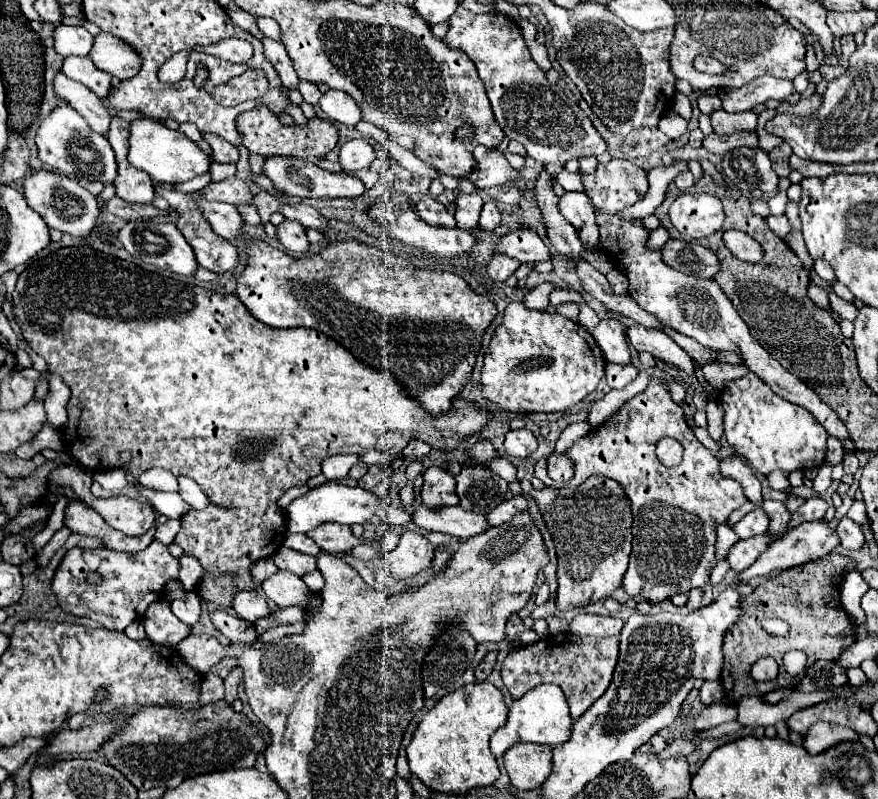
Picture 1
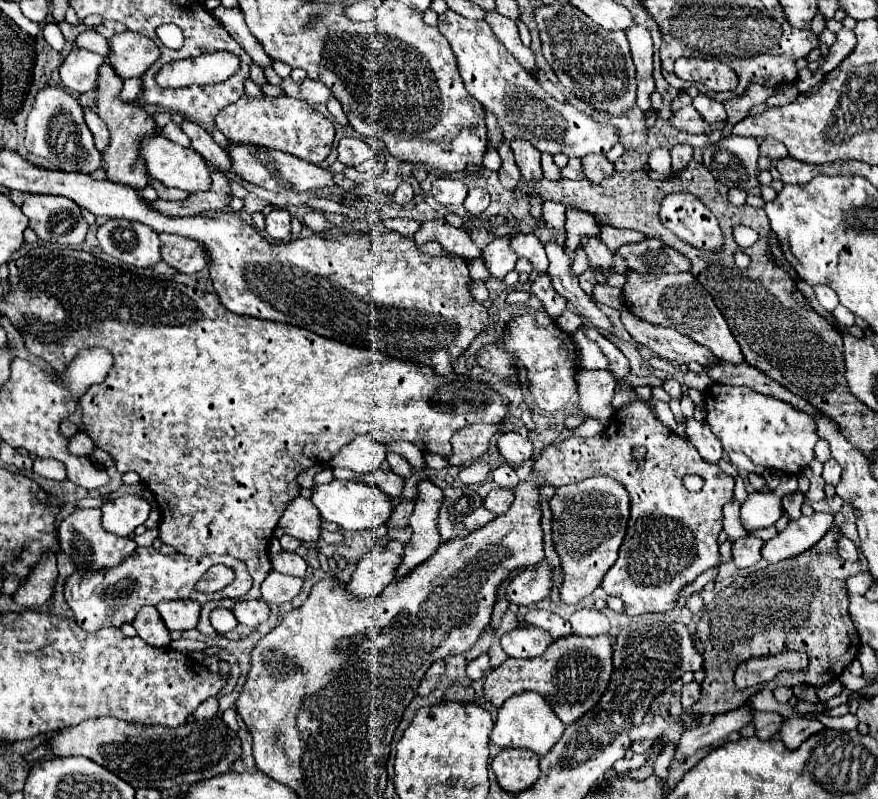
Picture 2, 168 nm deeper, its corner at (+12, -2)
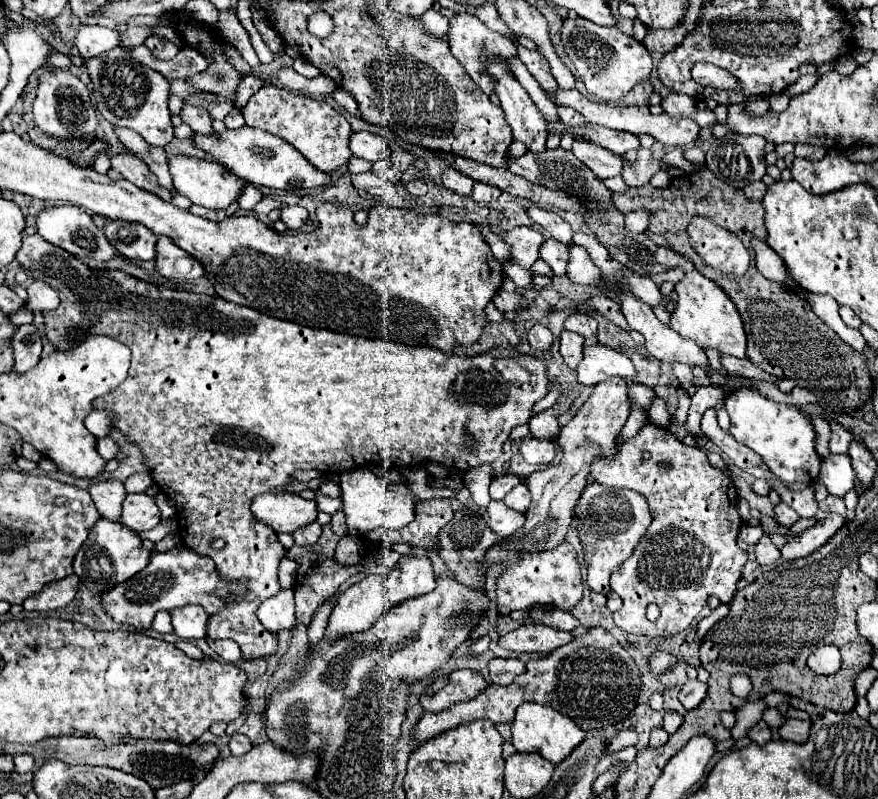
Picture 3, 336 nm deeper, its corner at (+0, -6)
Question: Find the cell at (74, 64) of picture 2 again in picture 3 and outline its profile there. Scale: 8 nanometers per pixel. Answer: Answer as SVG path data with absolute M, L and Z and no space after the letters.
M81 25L77 37L75 37L75 45L81 53L81 57L93 59L103 55L105 51L113 49L119 45L119 33L115 29L107 29L107 27L99 27L99 25Z

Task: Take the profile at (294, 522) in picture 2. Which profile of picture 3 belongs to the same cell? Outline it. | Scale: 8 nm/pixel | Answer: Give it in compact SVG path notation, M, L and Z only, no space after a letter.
M257 495L251 511L257 519L271 525L275 533L295 533L317 519L317 501L307 501L299 495Z

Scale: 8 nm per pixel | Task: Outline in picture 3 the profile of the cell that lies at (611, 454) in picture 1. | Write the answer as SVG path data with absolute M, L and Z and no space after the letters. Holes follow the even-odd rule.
M647 423L633 439L627 439L615 455L599 455L591 463L591 477L597 483L611 487L629 487L647 497L653 521L639 541L633 557L629 557L613 575L611 591L623 599L623 607L613 613L613 621L619 629L625 629L635 635L647 637L669 637L685 631L691 621L697 617L701 607L711 595L717 595L721 603L731 603L735 593L735 583L741 577L747 553L737 547L737 533L741 529L741 517L737 513L739 493L727 473L713 467L707 455L697 447L683 445L669 429L663 429L655 423ZM649 451L651 459L643 461L641 453ZM657 603L661 609L661 619L647 619L647 605Z

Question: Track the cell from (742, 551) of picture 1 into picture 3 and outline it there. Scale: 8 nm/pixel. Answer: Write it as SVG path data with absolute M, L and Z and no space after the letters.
M763 535L763 537L759 539L759 543L755 545L755 559L757 559L757 563L759 563L759 565L771 565L771 563L775 563L779 557L781 557L779 549L771 543L771 539L769 539L767 535Z

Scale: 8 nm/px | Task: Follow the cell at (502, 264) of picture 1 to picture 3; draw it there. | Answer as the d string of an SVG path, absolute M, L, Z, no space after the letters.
M517 227L503 233L501 237L511 247L511 261L525 269L529 269L539 259L539 245L545 239L539 231L531 227Z

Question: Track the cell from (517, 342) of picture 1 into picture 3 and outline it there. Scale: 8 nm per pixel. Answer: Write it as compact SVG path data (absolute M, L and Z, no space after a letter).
M539 323L533 325L531 331L527 333L527 339L529 339L531 349L543 351L543 353L549 353L549 351L551 351L551 345L553 345L553 333L549 331L549 327L539 325Z

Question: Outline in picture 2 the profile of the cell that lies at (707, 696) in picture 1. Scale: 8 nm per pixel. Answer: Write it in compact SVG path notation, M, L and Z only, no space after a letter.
M695 681L683 685L683 689L681 689L681 705L683 705L685 709L691 707L691 705L699 699L699 691L701 691L701 687L699 687L699 683L695 683Z

